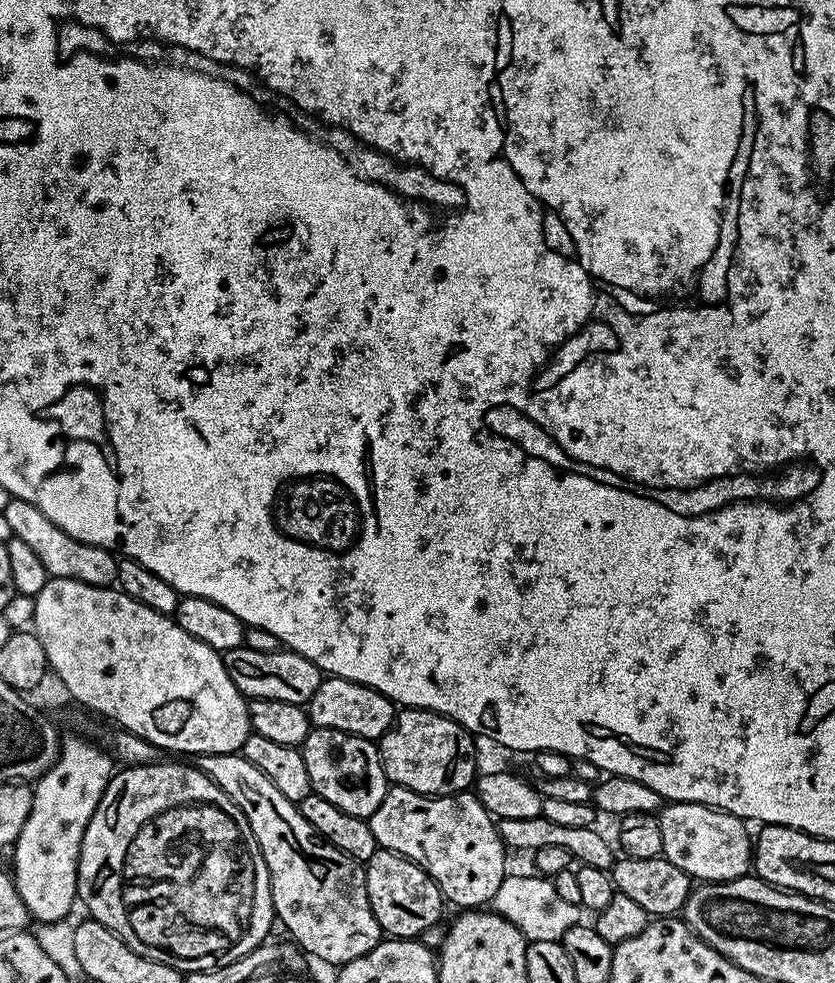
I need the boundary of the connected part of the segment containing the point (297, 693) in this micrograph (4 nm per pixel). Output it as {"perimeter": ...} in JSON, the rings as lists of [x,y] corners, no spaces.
{"perimeter":[[[241,646],[223,653],[223,657],[226,674],[230,674],[230,682],[238,686],[245,698],[253,700],[277,700],[304,706],[314,694],[314,690],[318,690],[322,679],[320,668],[310,662],[310,658],[291,650],[263,652]]]}

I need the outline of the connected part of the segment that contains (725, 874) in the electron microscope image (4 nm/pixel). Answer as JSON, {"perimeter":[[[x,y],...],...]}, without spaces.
{"perimeter":[[[685,800],[668,802],[661,807],[658,819],[662,826],[662,855],[665,860],[674,862],[678,870],[691,876],[696,882],[719,882],[737,880],[749,875],[754,868],[754,836],[748,833],[749,825],[740,817],[711,808],[708,804],[691,804]]]}

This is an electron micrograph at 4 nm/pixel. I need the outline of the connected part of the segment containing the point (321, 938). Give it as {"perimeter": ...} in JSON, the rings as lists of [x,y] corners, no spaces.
{"perimeter":[[[200,754],[195,757],[194,763],[197,768],[208,775],[213,782],[226,794],[230,794],[230,798],[242,810],[242,814],[246,814],[246,822],[250,822],[250,830],[254,830],[254,838],[258,842],[258,846],[262,850],[262,858],[268,867],[268,877],[270,878],[270,886],[272,887],[272,910],[278,917],[286,922],[287,935],[291,937],[295,943],[304,949],[305,953],[317,955],[326,958],[328,962],[336,965],[345,964],[354,958],[358,958],[362,954],[370,951],[374,945],[380,943],[382,933],[378,922],[374,918],[374,914],[370,910],[370,898],[366,894],[366,882],[364,881],[364,869],[357,861],[352,860],[342,850],[338,850],[333,844],[327,844],[322,837],[314,830],[314,826],[310,826],[310,822],[306,822],[306,818],[302,818],[299,807],[291,804],[290,801],[278,791],[278,786],[274,786],[274,782],[270,782],[270,778],[266,778],[266,774],[262,774],[262,770],[258,770],[258,766],[254,766],[243,754]]]}

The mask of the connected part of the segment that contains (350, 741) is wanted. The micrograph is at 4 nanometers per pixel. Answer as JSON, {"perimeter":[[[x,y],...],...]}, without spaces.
{"perimeter":[[[313,727],[304,739],[302,751],[315,795],[326,798],[326,802],[334,802],[334,806],[338,806],[338,810],[346,810],[346,814],[367,818],[378,810],[389,790],[390,781],[384,775],[380,749],[373,741],[351,736],[342,730]]]}

